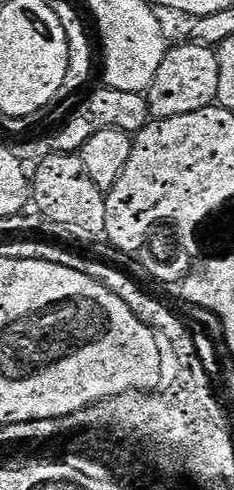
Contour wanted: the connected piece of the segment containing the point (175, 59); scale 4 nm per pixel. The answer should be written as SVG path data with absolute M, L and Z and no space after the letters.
M187 42L167 51L148 89L151 117L167 120L211 107L218 99L218 54L203 43Z

